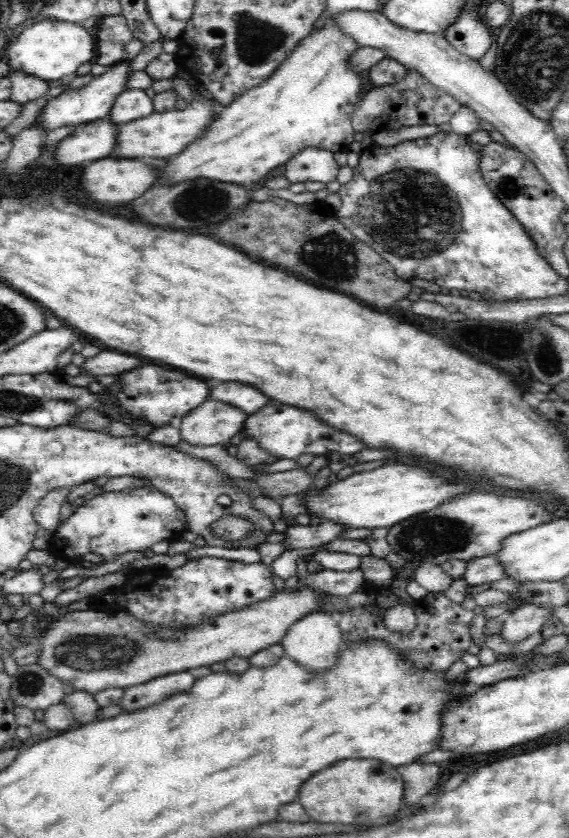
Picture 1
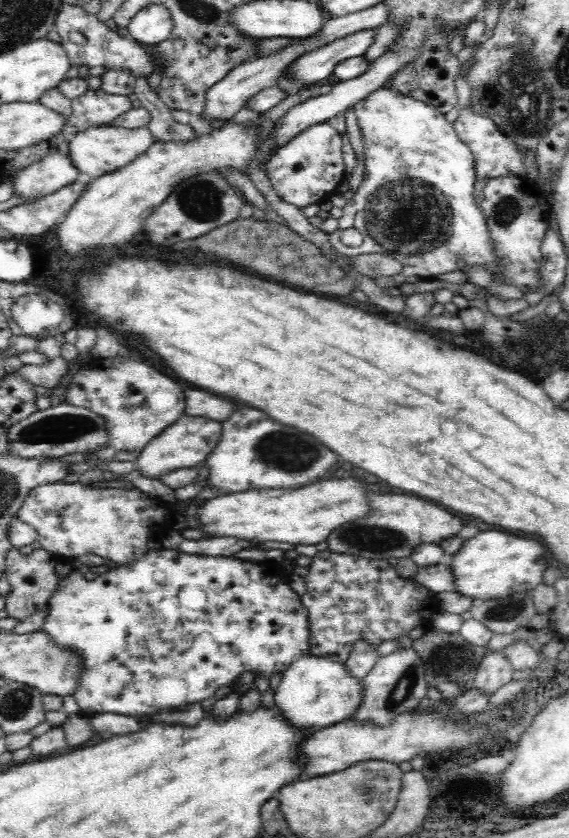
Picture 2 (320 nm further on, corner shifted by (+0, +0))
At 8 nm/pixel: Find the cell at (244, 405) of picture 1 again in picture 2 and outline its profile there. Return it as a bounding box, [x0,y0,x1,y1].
[184,390,239,423]

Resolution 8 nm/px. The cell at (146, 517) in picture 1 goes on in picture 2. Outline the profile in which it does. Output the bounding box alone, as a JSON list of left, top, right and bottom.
[15,481,174,566]

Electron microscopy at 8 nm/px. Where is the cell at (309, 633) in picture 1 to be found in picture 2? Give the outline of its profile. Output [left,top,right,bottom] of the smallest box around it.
[274,655,362,729]

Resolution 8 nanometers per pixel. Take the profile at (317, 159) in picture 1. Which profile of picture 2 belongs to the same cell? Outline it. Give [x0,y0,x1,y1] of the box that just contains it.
[266,121,346,210]

